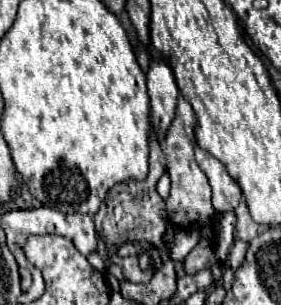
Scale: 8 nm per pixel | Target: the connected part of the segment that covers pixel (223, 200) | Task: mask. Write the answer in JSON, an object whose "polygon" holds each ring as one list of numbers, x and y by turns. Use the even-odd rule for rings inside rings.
{"polygon":[[195,146,195,158,199,168,205,172,205,176,209,178,209,184,213,188,213,206,219,212,227,212,227,210,235,210,239,200,241,200,241,188,229,178,225,166,213,158,207,150]]}

